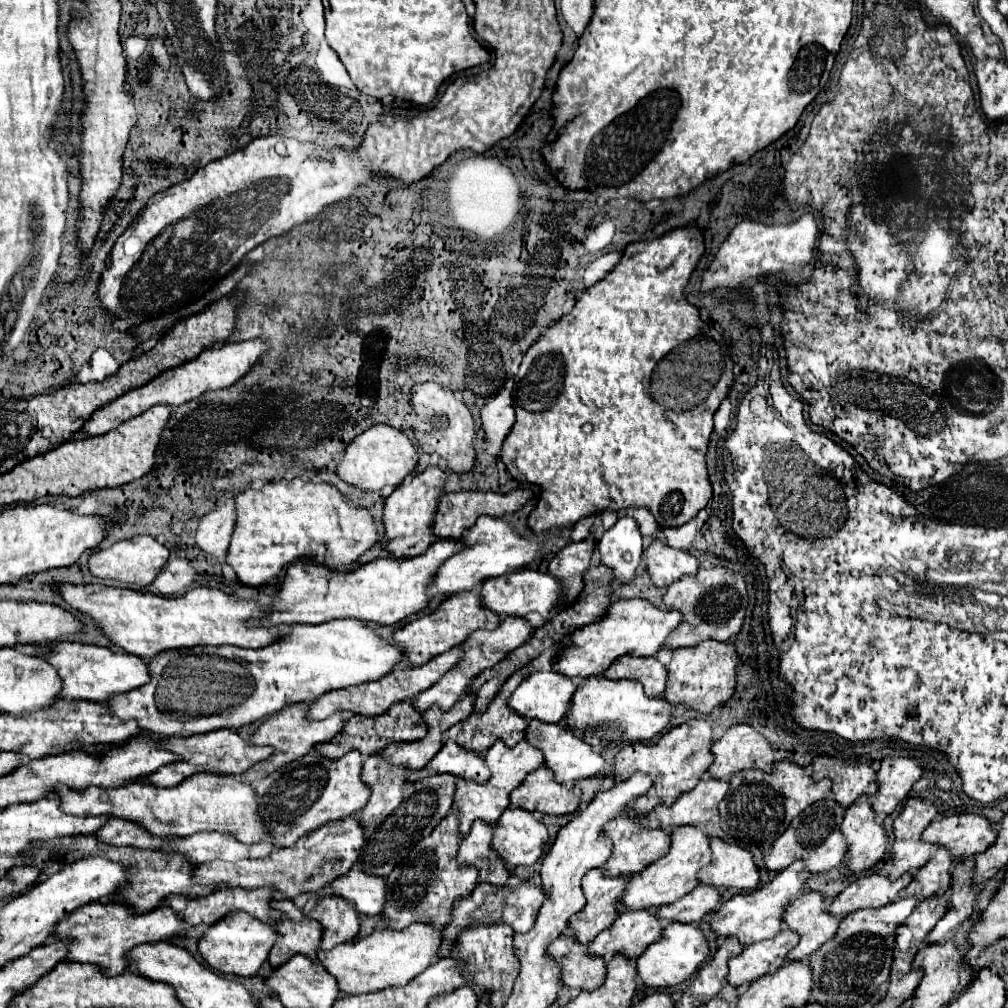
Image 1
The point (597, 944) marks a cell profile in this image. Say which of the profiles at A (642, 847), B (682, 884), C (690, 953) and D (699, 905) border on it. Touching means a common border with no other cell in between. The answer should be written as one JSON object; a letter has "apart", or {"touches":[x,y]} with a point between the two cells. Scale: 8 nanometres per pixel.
{"A":"apart","B":{"touches":[638,909]},"C":{"touches":[652,943]},"D":{"touches":[659,917]}}

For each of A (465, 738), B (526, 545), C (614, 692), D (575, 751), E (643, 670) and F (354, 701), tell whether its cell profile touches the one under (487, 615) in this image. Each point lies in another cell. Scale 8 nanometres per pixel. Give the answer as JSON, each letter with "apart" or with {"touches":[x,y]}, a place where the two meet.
{"A":"apart","B":{"touches":[464,590]},"C":"apart","D":"apart","E":"apart","F":{"touches":[433,658]}}

